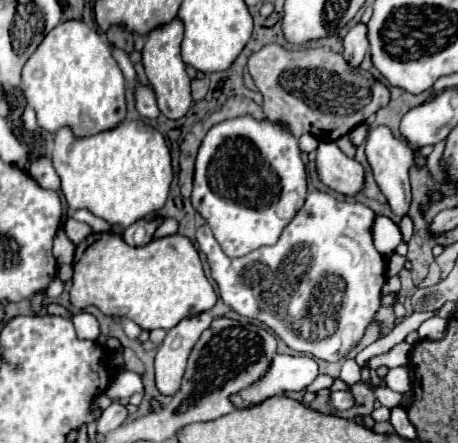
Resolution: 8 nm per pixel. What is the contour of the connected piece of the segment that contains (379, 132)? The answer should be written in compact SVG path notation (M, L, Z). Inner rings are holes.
M375 127L375 129L371 129L371 133L367 137L365 155L367 155L367 161L373 169L373 175L375 175L375 181L379 185L381 193L387 197L387 203L389 203L391 211L399 219L403 219L409 213L409 207L411 207L411 185L409 185L407 171L413 165L415 149L409 149L405 143L395 139L387 127Z

